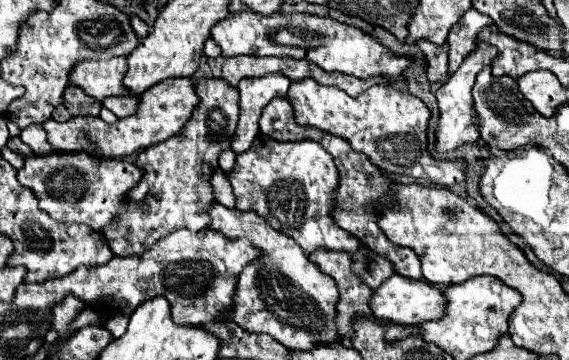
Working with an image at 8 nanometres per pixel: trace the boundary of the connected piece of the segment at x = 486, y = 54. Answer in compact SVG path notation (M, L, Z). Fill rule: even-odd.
M479 45L471 55L467 55L465 63L455 71L455 75L435 93L437 105L439 105L439 123L435 127L435 151L437 153L449 153L463 143L475 143L479 139L479 131L477 131L477 123L475 123L477 115L475 115L473 103L471 103L471 89L475 83L475 75L483 67L489 67L495 55L497 55L495 47Z

